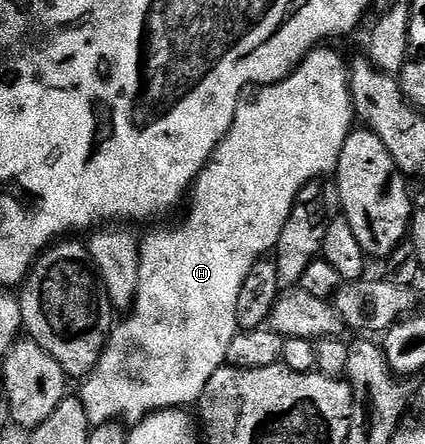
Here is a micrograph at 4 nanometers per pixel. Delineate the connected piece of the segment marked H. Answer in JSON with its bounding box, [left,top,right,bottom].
[81,45,357,425]

